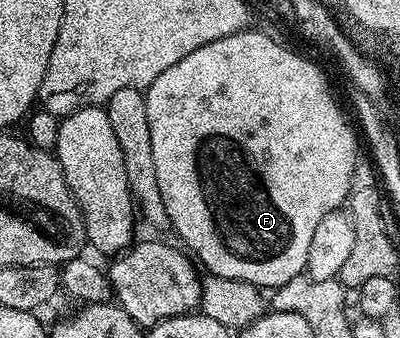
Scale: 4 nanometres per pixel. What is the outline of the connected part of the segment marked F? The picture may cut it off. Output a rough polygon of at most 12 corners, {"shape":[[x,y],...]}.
{"shape":[[254,29],[144,93],[169,229],[277,288],[355,185],[323,67]]}

